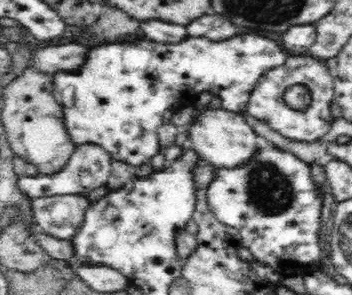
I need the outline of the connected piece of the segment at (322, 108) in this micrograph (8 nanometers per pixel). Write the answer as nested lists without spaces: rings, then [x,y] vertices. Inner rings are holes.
[[[311,55],[289,56],[283,65],[267,72],[255,88],[248,105],[248,114],[257,121],[267,123],[267,126],[281,135],[298,142],[319,142],[331,129],[334,118],[329,106],[334,100],[334,81],[322,60]],[[293,85],[301,85],[309,92],[309,103],[305,109],[291,107],[284,98],[285,90]]]

